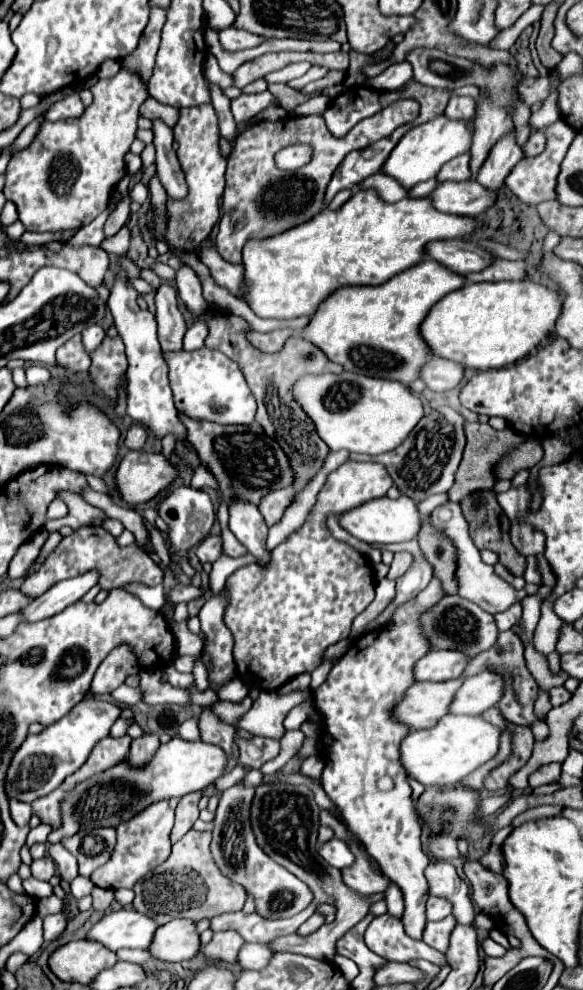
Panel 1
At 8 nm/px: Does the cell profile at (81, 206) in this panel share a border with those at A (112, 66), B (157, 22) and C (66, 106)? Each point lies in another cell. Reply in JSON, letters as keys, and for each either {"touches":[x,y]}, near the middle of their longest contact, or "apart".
{"A":{"touches":[112,75]},"B":{"touches":[136,72]},"C":{"touches":[67,118]}}

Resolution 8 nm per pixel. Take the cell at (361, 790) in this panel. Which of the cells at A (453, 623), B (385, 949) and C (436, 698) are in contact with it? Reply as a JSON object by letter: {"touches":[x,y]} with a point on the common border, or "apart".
{"A":{"touches":[418,623]},"B":{"touches":[407,933]},"C":{"touches":[397,703]}}

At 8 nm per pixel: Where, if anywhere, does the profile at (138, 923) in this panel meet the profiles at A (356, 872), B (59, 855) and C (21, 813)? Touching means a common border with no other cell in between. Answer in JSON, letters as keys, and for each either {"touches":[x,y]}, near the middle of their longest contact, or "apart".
{"A":"apart","B":"apart","C":"apart"}

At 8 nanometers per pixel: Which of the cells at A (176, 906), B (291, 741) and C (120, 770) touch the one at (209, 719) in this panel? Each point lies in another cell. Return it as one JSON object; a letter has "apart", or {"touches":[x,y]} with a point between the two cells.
{"A":"apart","B":"apart","C":{"touches":[215,745]}}

